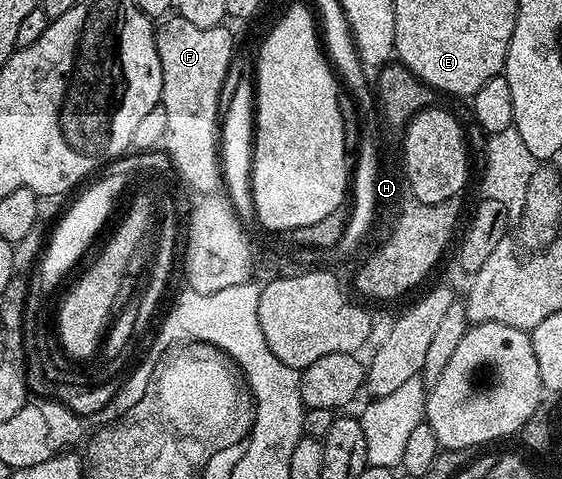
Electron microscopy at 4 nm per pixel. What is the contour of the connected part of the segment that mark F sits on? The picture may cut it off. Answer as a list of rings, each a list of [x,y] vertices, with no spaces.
[[[178,16],[164,17],[155,26],[163,77],[161,105],[165,108],[167,129],[163,146],[179,182],[184,187],[199,190],[200,195],[218,191],[221,186],[219,97],[226,73],[237,54],[235,38],[225,27],[220,24],[213,28],[197,28],[197,24],[189,24],[189,20]]]

